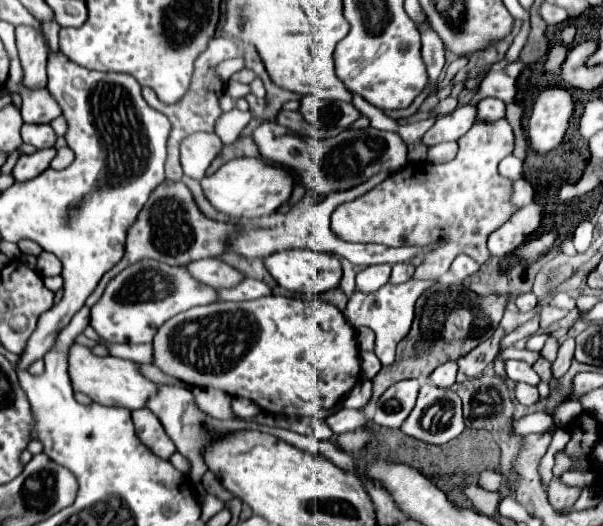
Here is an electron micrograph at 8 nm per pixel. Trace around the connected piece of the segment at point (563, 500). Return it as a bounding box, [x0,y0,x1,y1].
[548,476,582,508]

